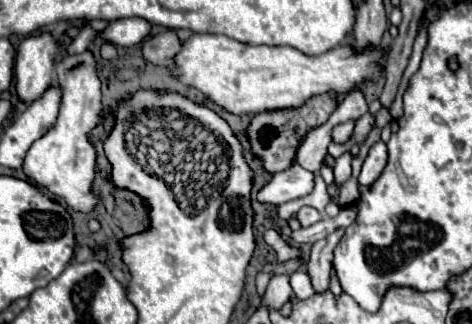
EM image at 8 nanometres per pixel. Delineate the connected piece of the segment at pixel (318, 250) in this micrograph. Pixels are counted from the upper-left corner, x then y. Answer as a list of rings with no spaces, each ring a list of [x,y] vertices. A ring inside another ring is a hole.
[[[336,228],[330,236],[324,240],[318,240],[312,246],[312,254],[308,260],[308,274],[312,278],[312,286],[316,292],[328,290],[330,286],[330,270],[332,270],[332,252],[336,244],[342,240],[344,228]]]

